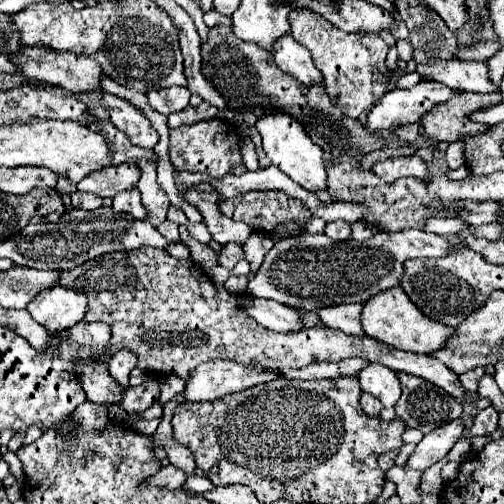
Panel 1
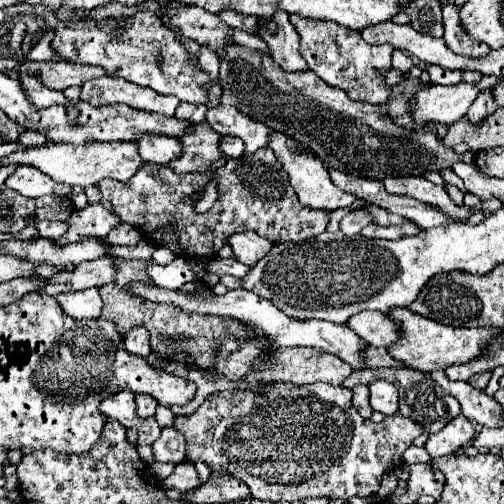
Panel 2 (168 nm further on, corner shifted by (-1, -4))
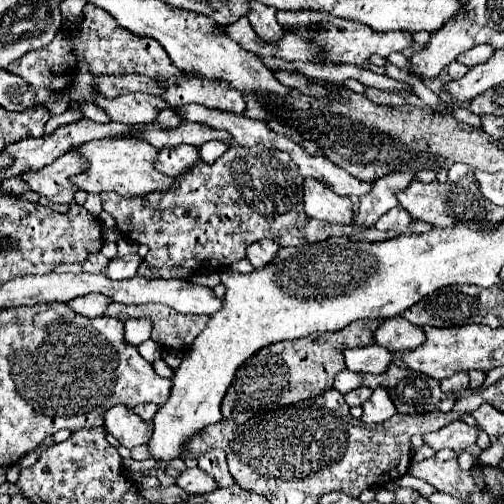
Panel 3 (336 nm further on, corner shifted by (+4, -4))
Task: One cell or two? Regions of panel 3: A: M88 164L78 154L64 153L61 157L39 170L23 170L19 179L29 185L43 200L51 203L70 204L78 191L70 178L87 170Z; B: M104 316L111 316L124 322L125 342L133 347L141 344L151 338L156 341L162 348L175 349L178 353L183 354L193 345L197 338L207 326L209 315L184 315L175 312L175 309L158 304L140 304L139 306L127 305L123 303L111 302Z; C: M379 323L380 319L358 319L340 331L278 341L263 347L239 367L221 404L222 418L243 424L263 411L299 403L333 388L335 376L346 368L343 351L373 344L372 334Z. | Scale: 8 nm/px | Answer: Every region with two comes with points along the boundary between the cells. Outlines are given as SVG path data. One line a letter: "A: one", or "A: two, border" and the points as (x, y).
A: one
B: two, border (123, 321), (127, 318), (147, 318), (151, 323), (150, 337)
C: one

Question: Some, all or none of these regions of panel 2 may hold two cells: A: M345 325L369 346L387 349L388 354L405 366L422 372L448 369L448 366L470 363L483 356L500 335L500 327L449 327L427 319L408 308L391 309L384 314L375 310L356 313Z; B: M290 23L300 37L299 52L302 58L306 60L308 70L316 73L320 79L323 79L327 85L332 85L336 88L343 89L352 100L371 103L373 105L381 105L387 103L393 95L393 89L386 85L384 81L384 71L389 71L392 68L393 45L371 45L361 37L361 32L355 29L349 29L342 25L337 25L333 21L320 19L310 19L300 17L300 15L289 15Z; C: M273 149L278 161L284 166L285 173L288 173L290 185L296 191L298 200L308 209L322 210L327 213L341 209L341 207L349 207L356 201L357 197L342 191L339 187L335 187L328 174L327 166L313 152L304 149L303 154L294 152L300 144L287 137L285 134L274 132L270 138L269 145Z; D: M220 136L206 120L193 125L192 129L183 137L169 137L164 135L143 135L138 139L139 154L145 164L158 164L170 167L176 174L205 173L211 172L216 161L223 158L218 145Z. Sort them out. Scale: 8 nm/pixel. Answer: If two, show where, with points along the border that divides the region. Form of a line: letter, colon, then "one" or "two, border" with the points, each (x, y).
A: two, border (387, 314), (400, 330), (399, 338), (387, 350)
B: one
C: one
D: two, border (179, 137), (182, 152), (167, 166)

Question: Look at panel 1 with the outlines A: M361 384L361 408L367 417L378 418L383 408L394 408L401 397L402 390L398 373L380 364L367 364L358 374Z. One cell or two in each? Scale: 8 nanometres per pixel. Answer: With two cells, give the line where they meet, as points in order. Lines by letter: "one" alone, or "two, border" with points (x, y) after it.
A: two, border (362, 392), (369, 392), (383, 407)

